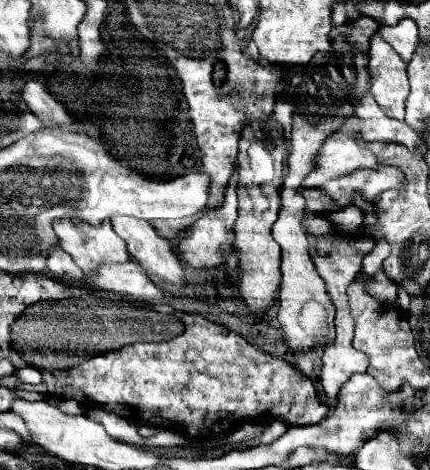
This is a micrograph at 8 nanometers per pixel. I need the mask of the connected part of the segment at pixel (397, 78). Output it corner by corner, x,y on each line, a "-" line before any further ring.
373,33
369,51
369,93
375,97
385,115
403,119
405,99
409,95
407,63
385,43
377,33

